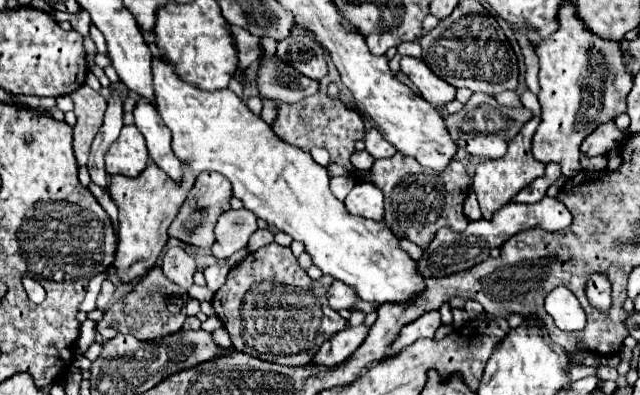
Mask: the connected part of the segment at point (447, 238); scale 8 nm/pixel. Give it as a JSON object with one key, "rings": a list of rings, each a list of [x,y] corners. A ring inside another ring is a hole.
{"rings":[[[543,197],[539,203],[533,205],[521,205],[521,203],[507,203],[501,207],[501,211],[493,213],[493,219],[479,219],[479,221],[469,221],[467,229],[463,233],[457,233],[449,227],[443,227],[437,231],[433,241],[425,247],[423,257],[417,261],[417,271],[427,279],[427,277],[445,277],[453,275],[459,271],[465,271],[489,257],[489,249],[501,247],[511,235],[531,229],[531,227],[541,227],[545,231],[559,231],[571,223],[571,213],[563,207],[561,201]]]}

